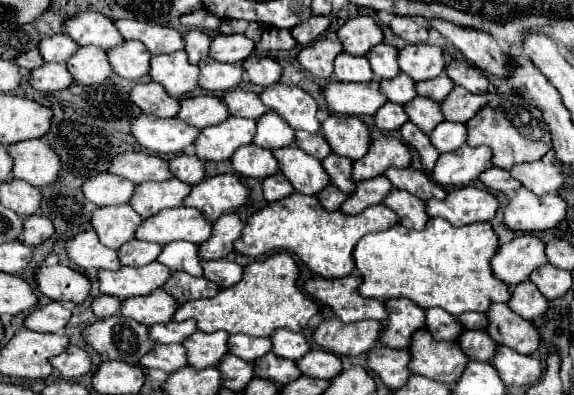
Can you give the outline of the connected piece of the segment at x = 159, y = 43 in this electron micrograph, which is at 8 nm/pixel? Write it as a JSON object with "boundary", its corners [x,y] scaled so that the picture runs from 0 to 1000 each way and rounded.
{"boundary":[[[207,48],[200,53],[200,68],[218,99],[246,104],[263,139],[280,139],[274,129],[312,129],[319,124],[319,94],[312,78],[274,63],[274,58],[253,58],[253,53],[232,53],[232,48]]]}

